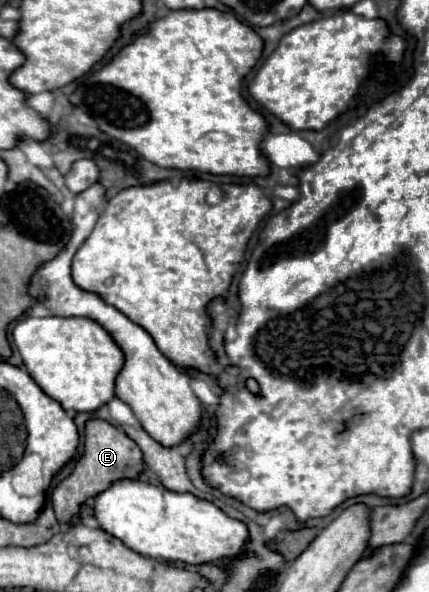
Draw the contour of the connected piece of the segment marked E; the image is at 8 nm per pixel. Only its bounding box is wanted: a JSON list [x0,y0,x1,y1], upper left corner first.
[52,418,144,520]

